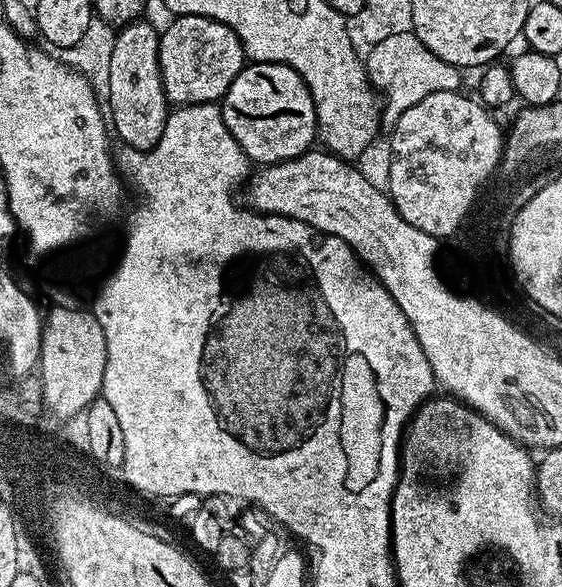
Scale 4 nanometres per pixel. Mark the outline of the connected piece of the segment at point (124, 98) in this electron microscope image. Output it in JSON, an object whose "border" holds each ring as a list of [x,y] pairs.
{"border":[[[143,20],[126,23],[113,35],[112,60],[108,88],[105,93],[110,97],[108,122],[113,133],[118,133],[117,141],[124,146],[148,151],[164,136],[164,124],[168,113],[168,101],[161,78],[158,59],[159,31],[153,30]]]}

